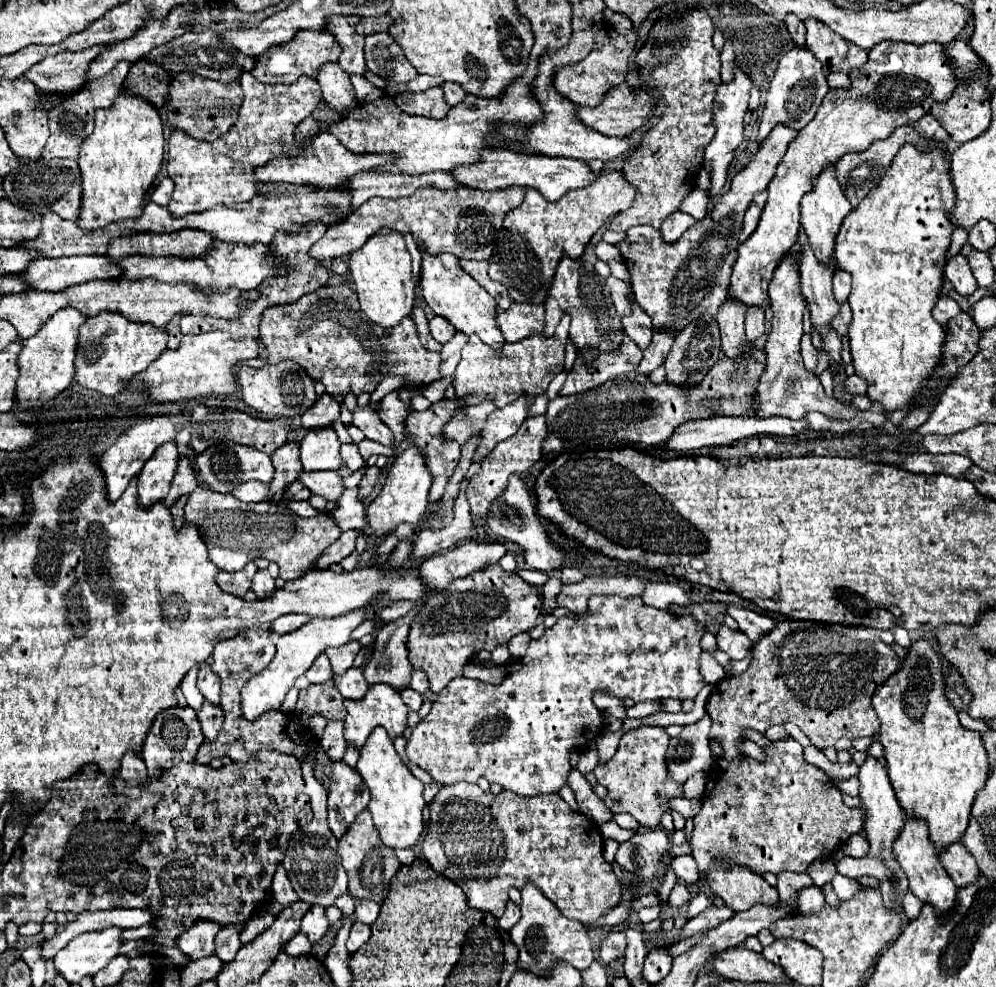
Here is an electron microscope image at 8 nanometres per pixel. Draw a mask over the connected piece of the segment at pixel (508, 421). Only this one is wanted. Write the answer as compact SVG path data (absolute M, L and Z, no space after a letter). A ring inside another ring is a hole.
M518 398L516 402L508 404L506 408L494 410L488 416L486 426L480 430L482 440L480 440L478 448L476 448L474 462L484 460L498 442L512 438L518 432L518 428L522 426L522 422L528 418L528 410L530 410L528 398Z

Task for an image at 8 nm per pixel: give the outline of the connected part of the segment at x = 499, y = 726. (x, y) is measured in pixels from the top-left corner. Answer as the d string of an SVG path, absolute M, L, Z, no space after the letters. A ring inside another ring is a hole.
M608 594L608 596L592 596L588 600L588 612L586 614L576 614L576 618L564 616L560 618L552 628L546 628L546 632L538 640L530 640L526 656L522 658L520 670L514 670L502 680L498 686L494 684L476 684L476 680L462 680L462 676L454 678L434 700L432 710L426 718L422 718L414 728L412 734L406 742L406 756L410 762L418 764L422 770L426 770L438 784L456 784L456 782L478 782L478 778L486 778L490 784L500 784L504 790L512 790L520 796L538 796L538 794L548 794L548 792L558 792L568 778L570 772L570 756L574 752L580 752L584 746L592 744L598 734L604 730L604 716L602 712L594 706L592 696L596 692L616 696L620 700L632 698L634 702L644 702L644 700L664 700L664 698L696 698L696 694L704 688L704 678L698 670L698 656L702 652L700 648L700 638L704 634L704 628L696 624L692 616L672 616L668 610L658 610L652 606L646 606L642 598L620 598L618 594Z

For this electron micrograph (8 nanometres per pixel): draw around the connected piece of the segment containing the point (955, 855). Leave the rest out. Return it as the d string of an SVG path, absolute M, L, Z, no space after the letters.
M960 842L948 846L948 850L940 850L938 858L950 878L956 882L956 886L966 886L968 882L974 882L974 878L980 874L976 860L972 858L972 854L968 854L968 850L964 850L964 844Z

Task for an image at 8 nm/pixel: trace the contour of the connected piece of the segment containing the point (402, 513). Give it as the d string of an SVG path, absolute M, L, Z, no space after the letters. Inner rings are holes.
M410 446L404 452L400 452L386 476L384 488L380 490L378 498L374 498L368 506L368 520L372 524L374 536L392 532L400 522L418 524L418 520L430 506L430 502L428 502L430 486L432 486L432 474L430 474L428 466L424 466L424 454L420 454L416 450L416 446Z

